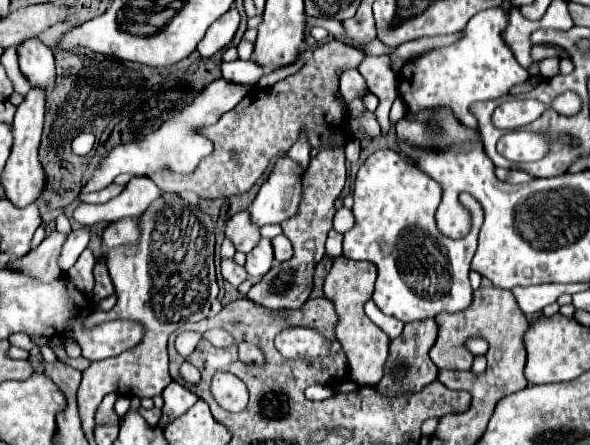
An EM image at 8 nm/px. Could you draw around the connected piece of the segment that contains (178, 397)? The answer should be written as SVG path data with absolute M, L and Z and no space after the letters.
M170 382L164 388L162 398L164 398L164 408L162 408L162 418L158 422L160 428L170 424L170 420L176 420L178 416L182 416L198 400L198 396L194 396L186 386L176 384L176 382Z

